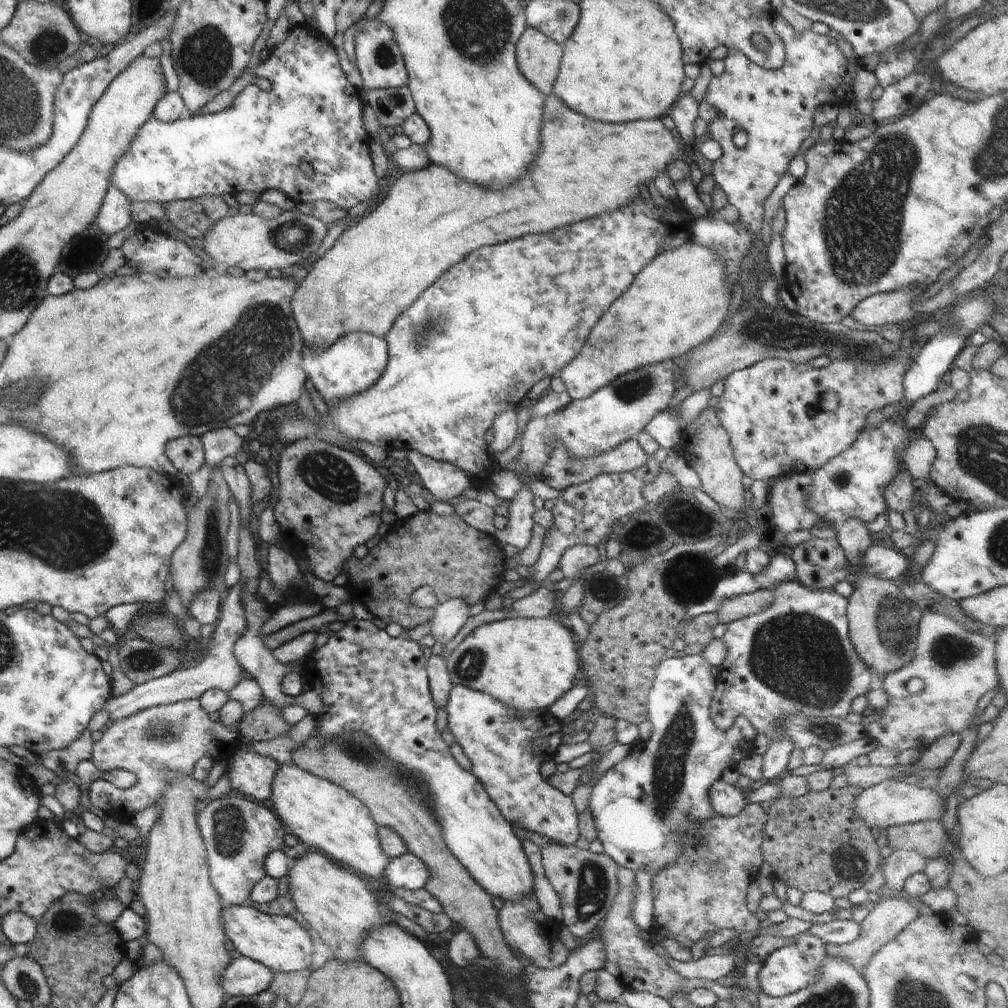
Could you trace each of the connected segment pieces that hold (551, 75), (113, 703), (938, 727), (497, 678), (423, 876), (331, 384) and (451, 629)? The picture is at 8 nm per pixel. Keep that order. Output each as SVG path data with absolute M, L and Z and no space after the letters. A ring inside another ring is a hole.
M526 27L516 47L520 72L546 97L553 94L553 84L563 55L563 43L557 43L539 30Z
M239 582L223 596L223 606L219 613L219 619L215 624L212 634L212 642L208 646L206 658L202 658L196 666L174 669L167 675L135 684L134 688L119 697L112 697L104 705L110 721L121 721L133 714L158 705L169 705L186 699L198 699L206 689L222 689L230 692L243 679L252 679L238 664L233 651L233 643L238 640L240 633L244 630L246 621L243 608L241 607Z
M925 612L919 622L919 633L917 636L917 647L912 662L909 662L901 669L887 674L879 679L878 686L883 688L890 698L887 708L879 711L880 717L877 721L866 726L866 737L876 739L878 744L894 748L899 751L928 746L943 734L960 734L972 724L978 700L989 690L999 689L999 676L995 663L996 638L984 636L968 630L953 618ZM912 678L922 680L922 690L909 692L907 682Z
M508 617L482 623L471 634L466 635L445 663L454 685L465 686L487 695L519 711L542 710L548 707L572 688L574 678L580 677L581 666L577 639L562 623L544 618Z
M406 851L391 858L383 870L382 878L392 888L417 891L423 888L428 878L426 865L413 854Z
M353 332L341 336L329 347L307 347L303 342L301 367L320 398L332 406L369 389L387 367L388 354L385 339L370 333Z
M452 597L452 600L438 603L435 607L430 634L434 636L435 642L446 644L460 632L460 627L471 615L470 605L465 600Z

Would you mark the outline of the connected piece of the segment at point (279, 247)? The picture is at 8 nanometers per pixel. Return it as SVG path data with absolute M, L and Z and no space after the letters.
M297 208L284 211L275 219L265 219L252 212L231 212L221 218L201 239L204 250L218 263L239 266L242 270L260 269L268 272L274 268L284 270L301 260L314 256L329 226L319 218L304 214Z

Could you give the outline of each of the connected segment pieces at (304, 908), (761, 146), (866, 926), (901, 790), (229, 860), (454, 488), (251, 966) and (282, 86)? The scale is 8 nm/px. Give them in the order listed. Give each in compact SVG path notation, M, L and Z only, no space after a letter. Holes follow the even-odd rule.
M307 852L291 861L289 871L289 891L296 908L311 926L312 932L319 934L323 943L333 950L333 956L345 963L361 960L359 942L367 930L384 921L378 912L377 900L366 887L356 871L339 866L330 857L319 852Z
M775 12L771 23L785 44L783 68L762 68L738 49L732 49L723 58L723 73L712 77L704 98L718 111L718 116L708 122L711 138L722 148L720 158L712 161L713 179L716 186L726 193L728 202L739 210L739 219L729 223L719 217L700 217L690 228L694 242L712 249L723 261L727 277L725 283L732 289L738 284L742 259L753 247L764 222L762 205L780 178L788 172L800 144L809 137L816 108L821 104L838 106L850 100L856 73L862 67L862 64L854 66L848 63L836 40L829 35L818 35L812 29L798 33ZM735 128L747 134L748 142L742 148L732 141Z
M896 898L879 901L871 908L866 918L859 923L861 931L856 940L852 942L836 946L835 944L827 944L826 950L830 957L842 959L850 963L857 971L863 974L865 966L872 960L872 957L886 944L889 943L901 930L904 930L916 917L920 916L915 907L917 899L910 898L909 902Z
M886 779L877 785L860 791L856 797L853 813L861 820L873 833L877 833L882 828L895 827L896 825L907 825L920 821L940 820L944 813L944 802L932 788Z
M235 793L202 804L197 823L205 842L209 877L222 902L225 906L250 904L251 890L267 875L265 858L285 844L284 824L261 803Z
M409 451L407 458L423 482L424 493L438 501L448 502L464 490L481 485L472 482L480 479L472 479L452 463L434 460L417 451Z
M241 956L231 960L222 971L220 986L228 996L249 997L267 990L272 980L272 971L267 966Z
M297 25L290 28L286 39L272 48L269 55L255 68L255 77L268 78L270 88L262 90L252 82L236 96L232 106L217 113L198 113L187 115L175 121L159 121L154 116L147 120L139 130L139 134L132 140L131 147L124 153L124 156L116 163L115 174L111 184L120 192L123 192L132 202L142 201L143 203L167 203L177 200L195 199L206 195L232 194L237 196L243 190L262 194L265 190L276 188L283 192L295 203L313 203L318 201L333 202L339 207L348 210L360 202L368 199L375 200L374 194L378 192L378 180L374 173L372 159L370 159L370 142L373 139L362 123L362 111L364 107L362 92L354 87L340 67L338 55L334 51L334 42L328 40L318 29L311 29L306 25ZM302 162L308 162L312 166L312 175L307 176L300 169Z

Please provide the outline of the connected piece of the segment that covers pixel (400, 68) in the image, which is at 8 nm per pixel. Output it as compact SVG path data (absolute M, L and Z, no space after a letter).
M377 16L368 22L361 20L356 24L361 32L355 38L355 65L358 67L366 89L387 89L406 87L409 81L405 62L398 44L393 37L391 28L382 24Z

